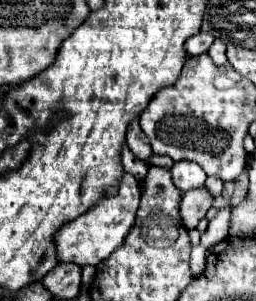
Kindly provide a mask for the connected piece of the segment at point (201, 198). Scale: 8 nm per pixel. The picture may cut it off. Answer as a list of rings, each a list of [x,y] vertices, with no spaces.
[[[202,187],[194,191],[186,191],[180,201],[180,219],[182,225],[192,231],[196,229],[198,221],[206,215],[206,211],[212,207],[212,195]]]

